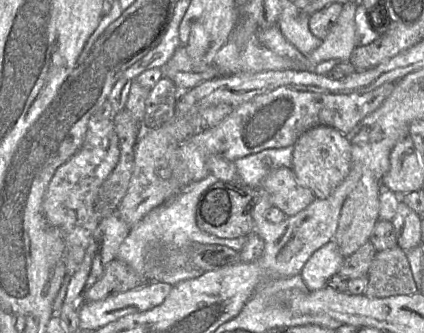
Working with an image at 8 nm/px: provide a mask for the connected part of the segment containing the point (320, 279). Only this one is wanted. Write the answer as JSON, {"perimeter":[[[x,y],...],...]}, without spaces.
{"perimeter":[[[334,239],[316,250],[300,272],[309,291],[323,289],[327,281],[337,274],[344,259]]]}

